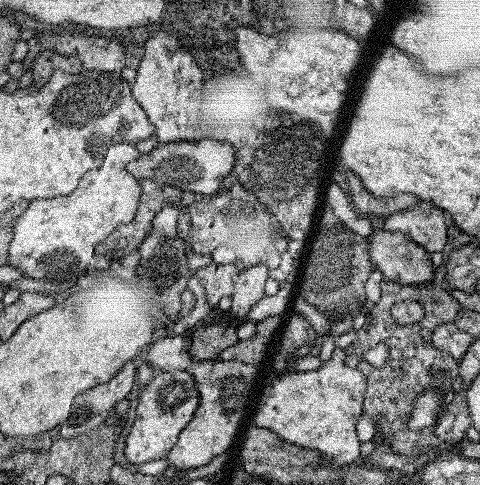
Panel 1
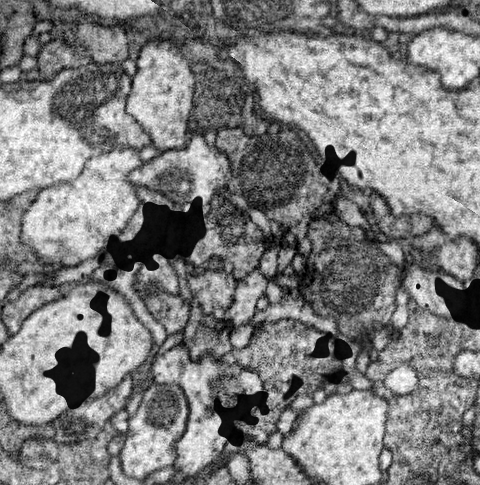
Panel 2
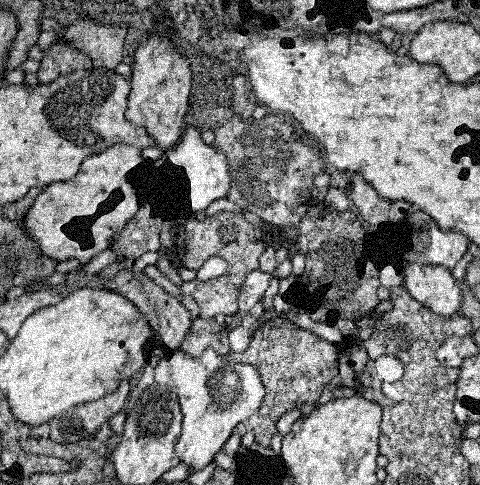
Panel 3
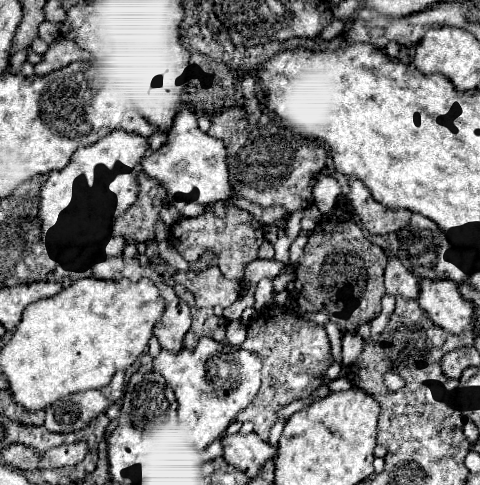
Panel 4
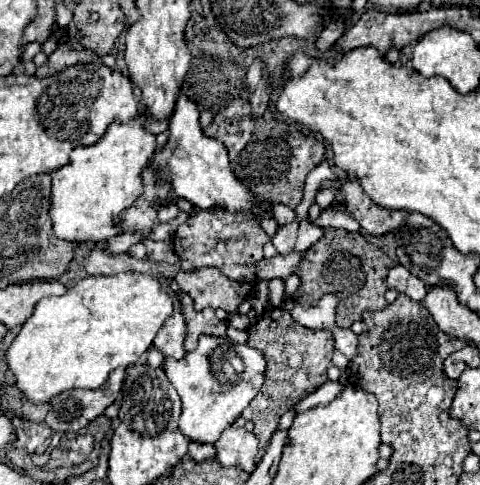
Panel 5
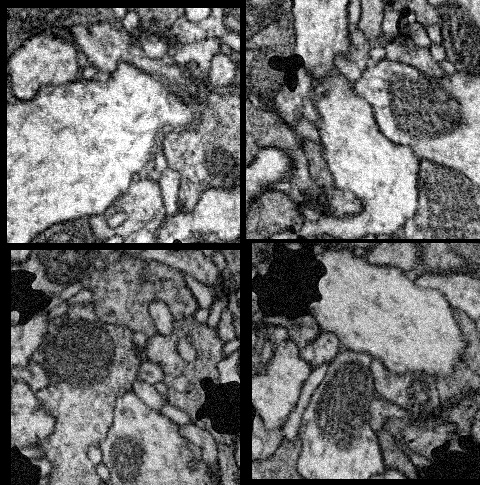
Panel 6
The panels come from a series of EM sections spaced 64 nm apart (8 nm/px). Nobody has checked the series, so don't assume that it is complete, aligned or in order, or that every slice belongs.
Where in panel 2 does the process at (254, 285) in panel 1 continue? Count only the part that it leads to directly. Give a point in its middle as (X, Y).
(246, 292)

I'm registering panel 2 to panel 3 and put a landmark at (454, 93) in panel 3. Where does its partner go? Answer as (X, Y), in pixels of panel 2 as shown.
(450, 97)

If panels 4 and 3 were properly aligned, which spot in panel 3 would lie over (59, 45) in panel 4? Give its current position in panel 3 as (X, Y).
(64, 54)

